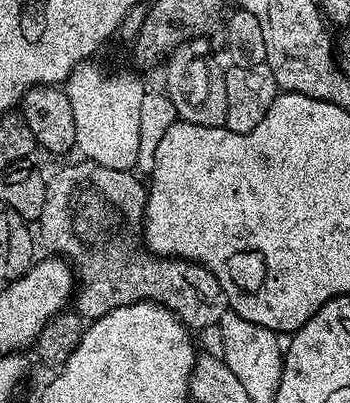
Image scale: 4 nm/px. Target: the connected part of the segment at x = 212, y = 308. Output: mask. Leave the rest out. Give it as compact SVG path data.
M78 159L75 165L66 165L53 178L47 180L47 198L43 213L36 222L36 233L47 245L51 254L65 259L74 270L76 285L76 312L87 322L99 321L108 311L116 307L128 307L132 303L154 301L182 320L191 331L213 330L218 321L228 312L226 292L202 265L185 261L182 257L155 257L144 244L144 222L146 219L147 186L133 177L131 170L112 170L97 165L94 161Z

